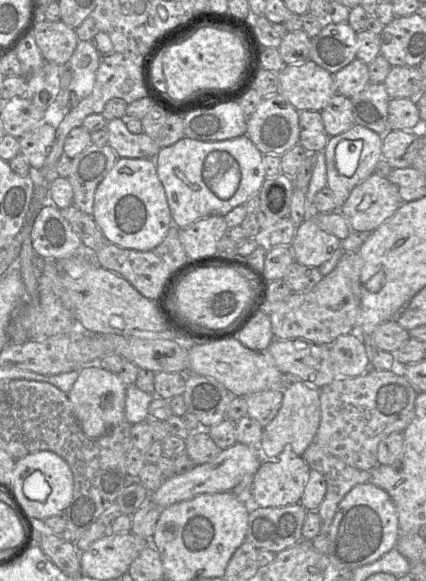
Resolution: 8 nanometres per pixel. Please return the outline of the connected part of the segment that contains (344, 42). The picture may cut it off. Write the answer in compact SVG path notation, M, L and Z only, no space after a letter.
M347 22L328 23L318 35L311 38L309 59L330 73L336 73L356 58L356 35L357 32Z

